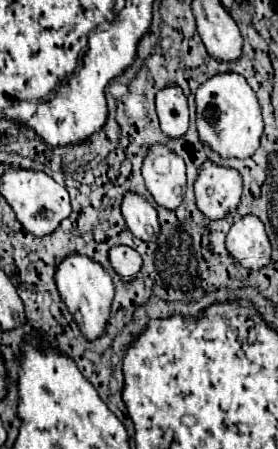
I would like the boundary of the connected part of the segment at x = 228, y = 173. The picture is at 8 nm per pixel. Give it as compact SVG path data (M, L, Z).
M206 162L194 182L194 190L196 190L196 206L198 210L208 218L208 220L222 220L224 216L228 216L230 212L234 212L240 204L240 196L242 196L242 178L236 170L232 168L218 168L212 162Z

